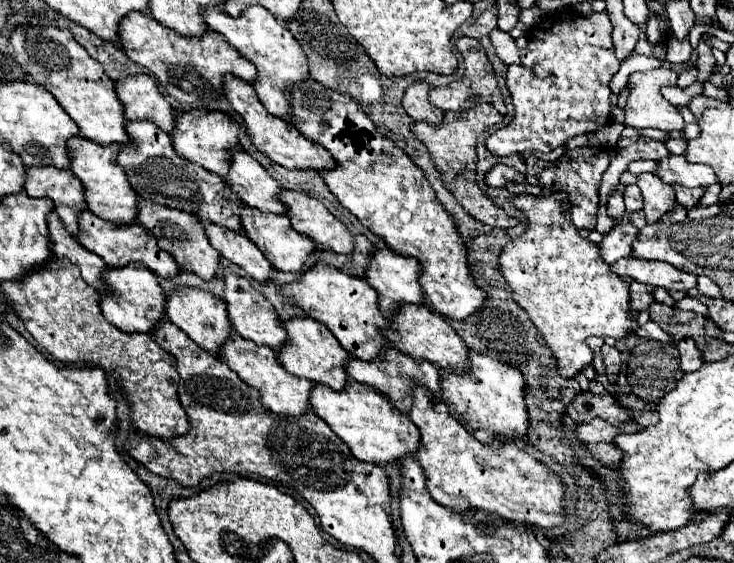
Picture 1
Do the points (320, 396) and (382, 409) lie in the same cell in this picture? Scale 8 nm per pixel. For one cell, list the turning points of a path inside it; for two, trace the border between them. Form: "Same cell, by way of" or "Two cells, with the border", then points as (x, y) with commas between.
Same cell, by way of (326, 402), (351, 406), (382, 416)

